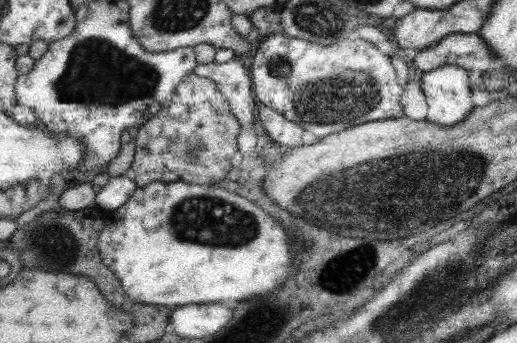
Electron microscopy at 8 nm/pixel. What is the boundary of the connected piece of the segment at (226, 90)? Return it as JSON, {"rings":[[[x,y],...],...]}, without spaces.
{"rings":[[[232,58],[224,63],[215,61],[208,64],[197,64],[192,73],[216,83],[220,94],[228,100],[230,112],[238,118],[244,130],[252,128],[252,110],[254,110],[253,90],[249,73],[242,63]]]}

